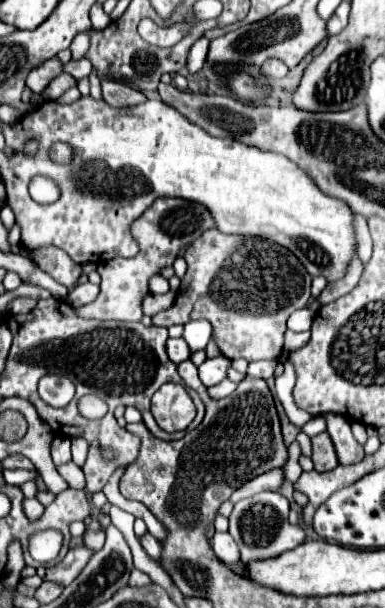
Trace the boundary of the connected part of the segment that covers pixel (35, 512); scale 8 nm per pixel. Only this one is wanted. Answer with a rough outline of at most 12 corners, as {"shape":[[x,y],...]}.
{"shape":[[25,498],[25,516],[33,522],[43,516],[43,504],[37,498]]}

